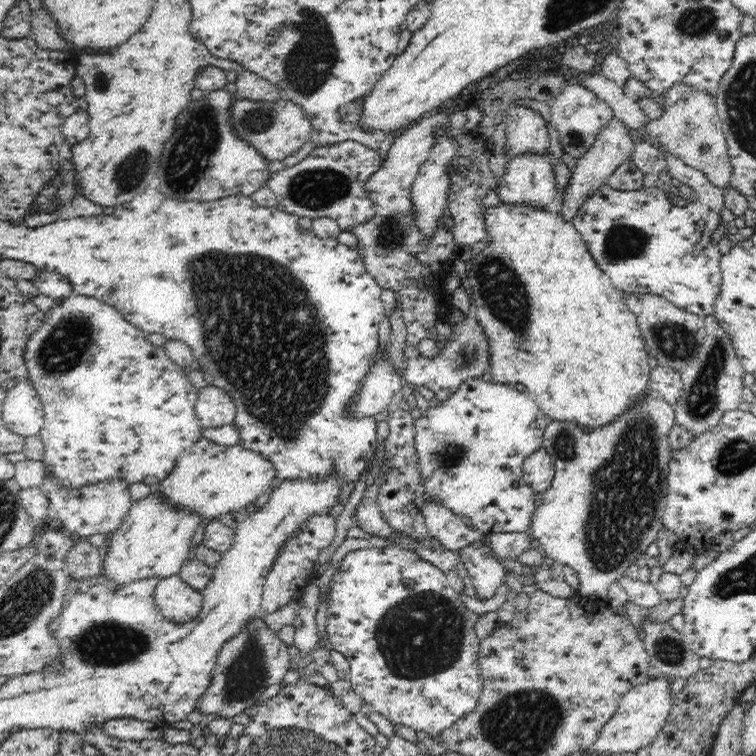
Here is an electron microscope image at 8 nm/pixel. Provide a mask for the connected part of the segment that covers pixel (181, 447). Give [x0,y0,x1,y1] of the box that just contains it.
[23,293,205,490]

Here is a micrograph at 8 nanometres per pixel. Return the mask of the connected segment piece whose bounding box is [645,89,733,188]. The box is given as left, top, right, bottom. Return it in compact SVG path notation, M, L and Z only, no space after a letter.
M688 90L676 103L665 107L660 118L649 119L645 127L652 141L662 145L667 152L677 156L688 166L704 173L714 186L728 186L733 170L713 94L702 90Z

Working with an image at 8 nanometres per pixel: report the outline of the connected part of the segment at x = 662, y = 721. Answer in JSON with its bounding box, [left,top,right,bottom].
[591,675,673,755]

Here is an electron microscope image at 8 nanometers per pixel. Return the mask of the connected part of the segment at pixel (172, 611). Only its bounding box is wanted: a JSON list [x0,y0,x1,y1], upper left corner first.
[155,575,203,625]

